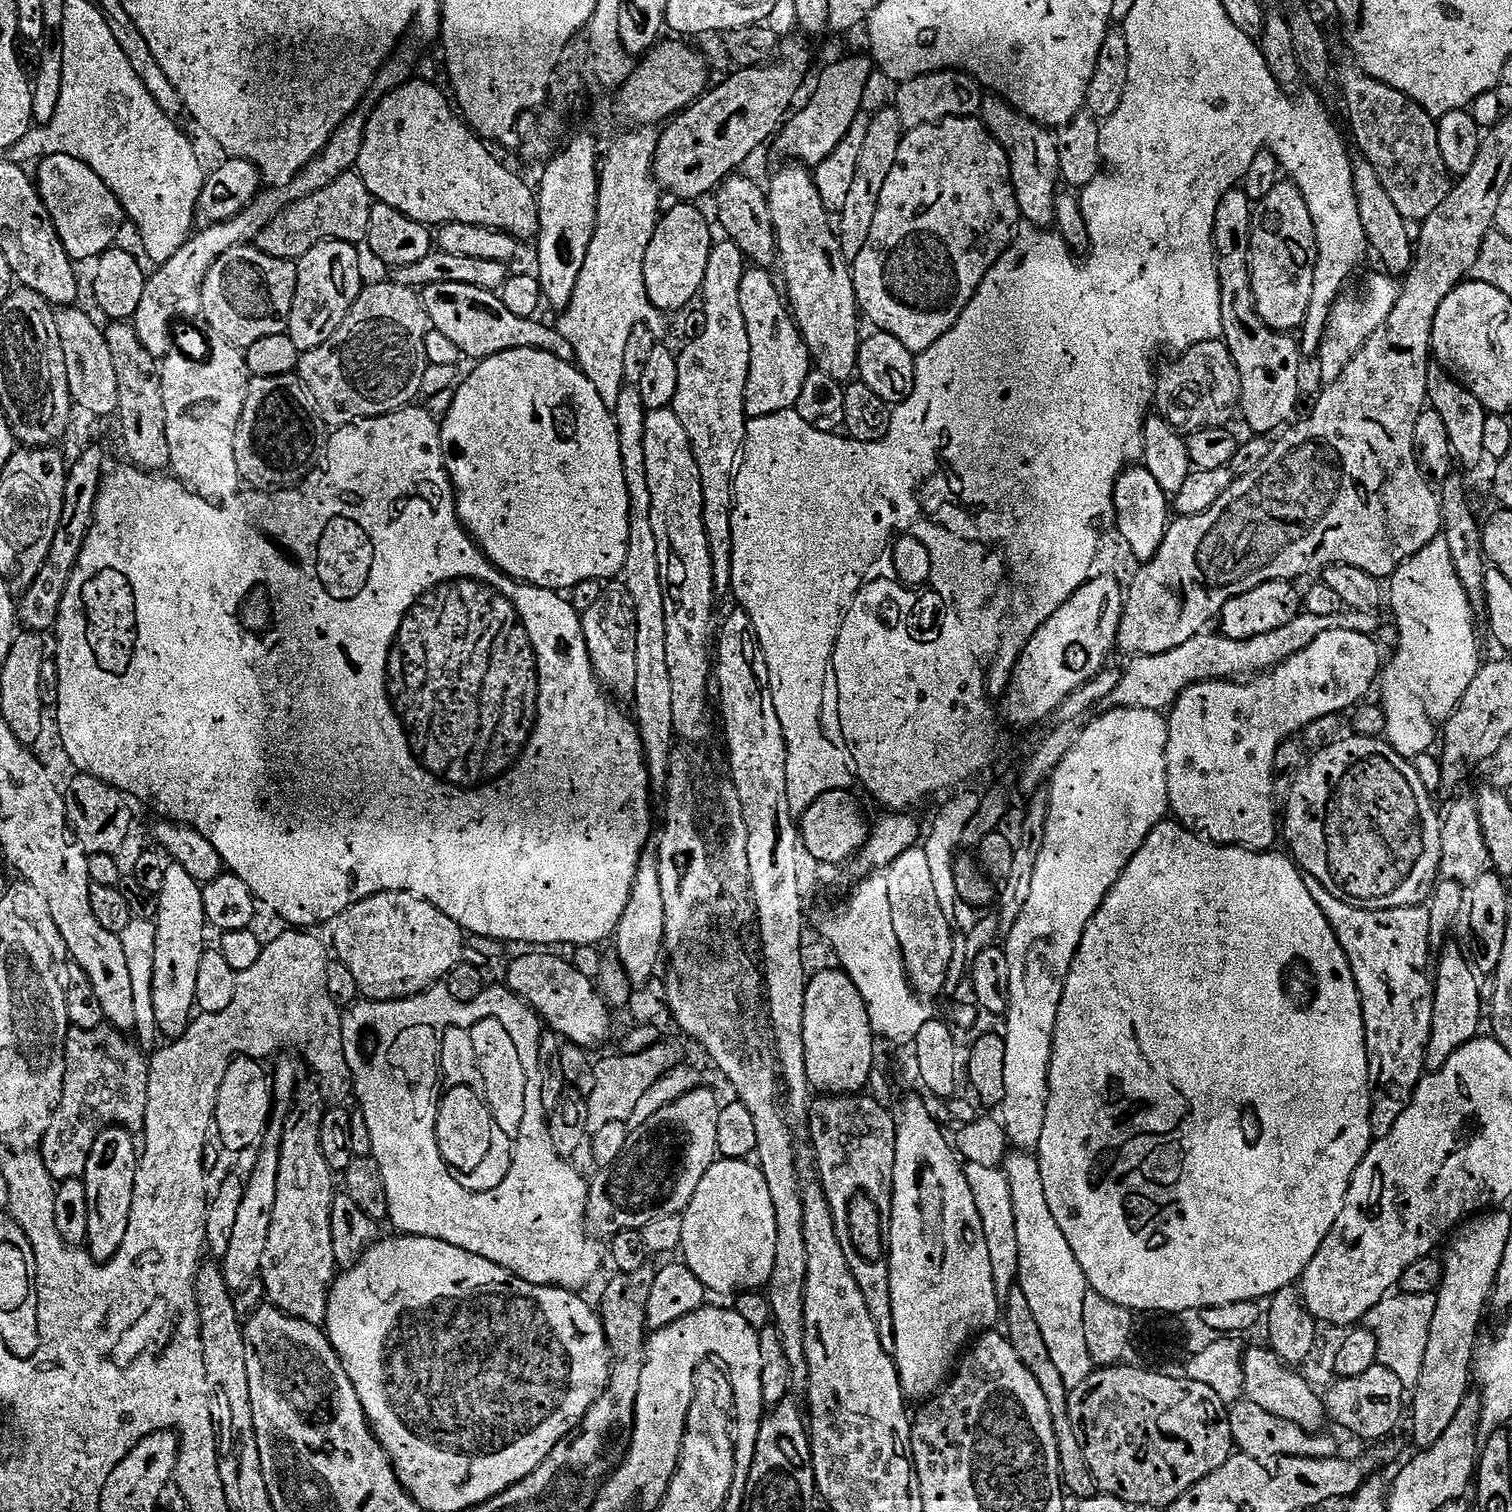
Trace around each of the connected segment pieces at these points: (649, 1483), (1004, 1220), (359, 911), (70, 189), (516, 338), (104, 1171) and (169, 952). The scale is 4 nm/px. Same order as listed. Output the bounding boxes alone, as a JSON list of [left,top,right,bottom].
[[622,1306,766,1504],[963,1162,1020,1302],[331,892,466,1000],[34,154,126,262],[420,283,580,364],[82,1127,139,1263],[154,866,206,1038]]

